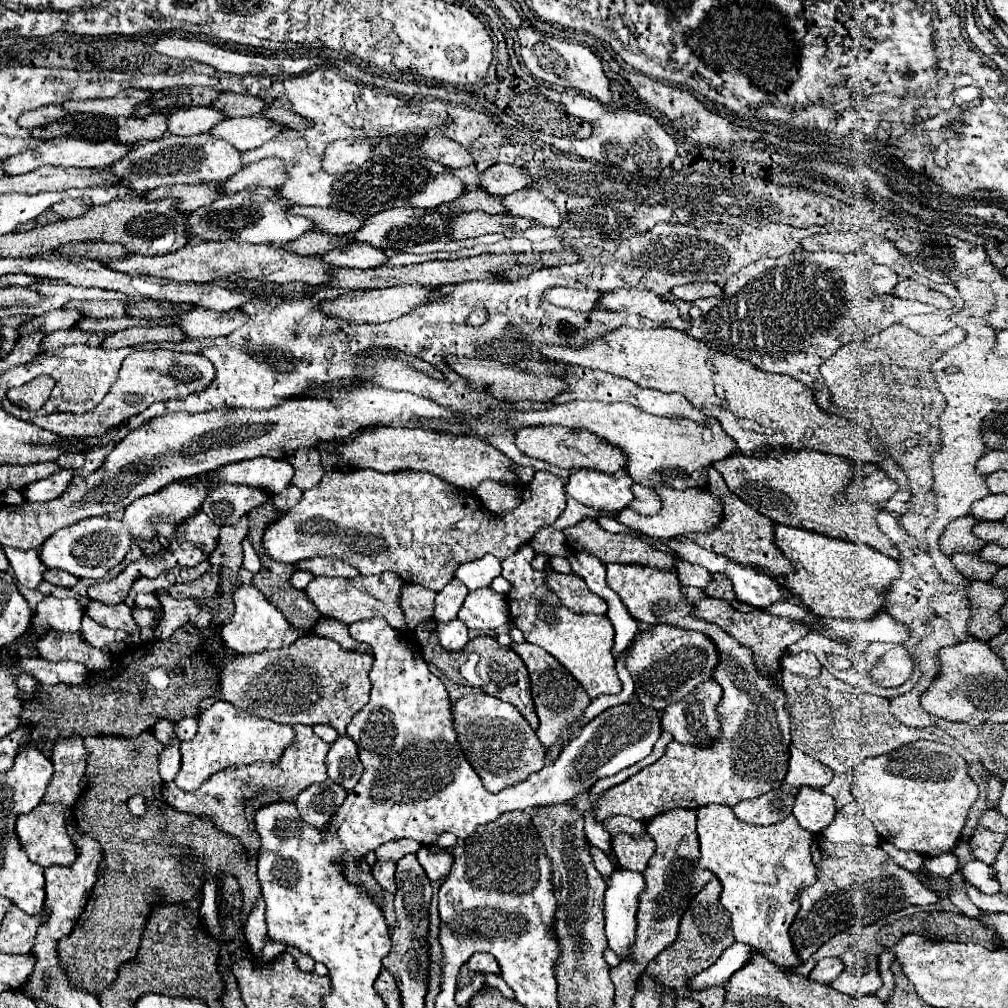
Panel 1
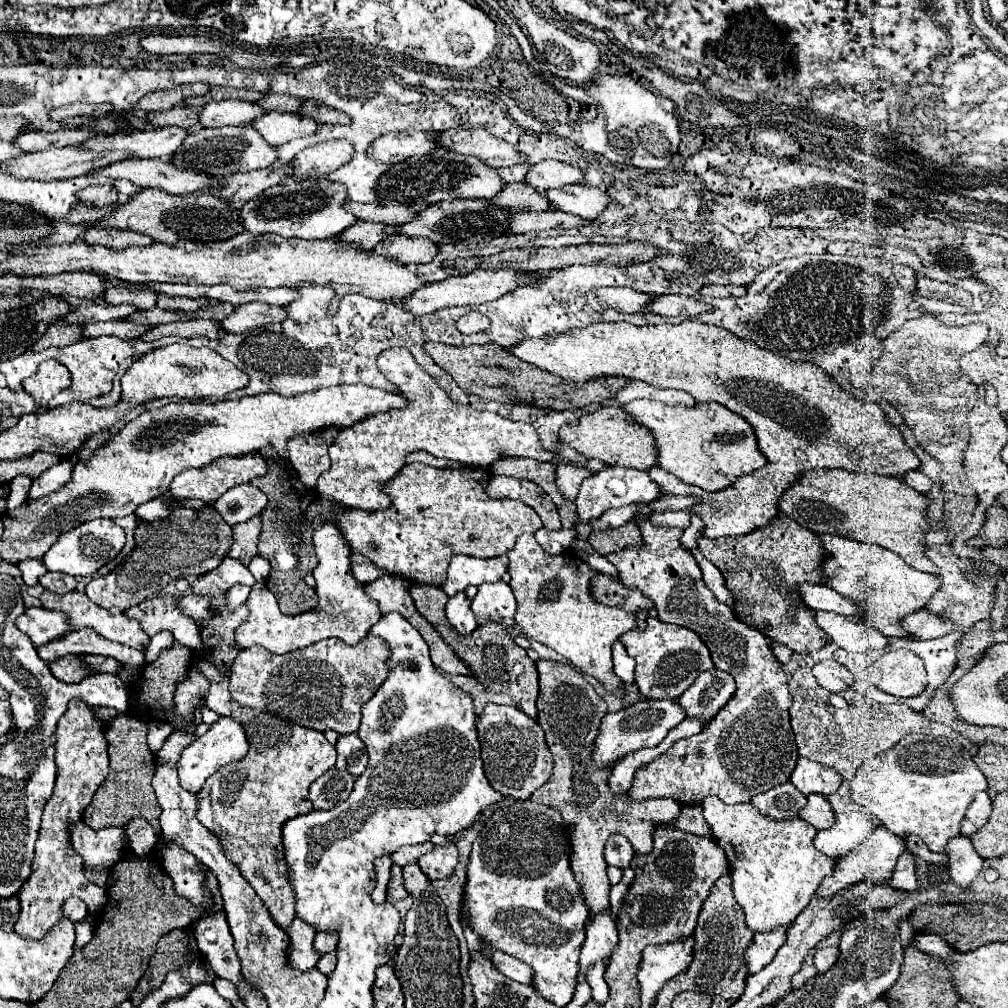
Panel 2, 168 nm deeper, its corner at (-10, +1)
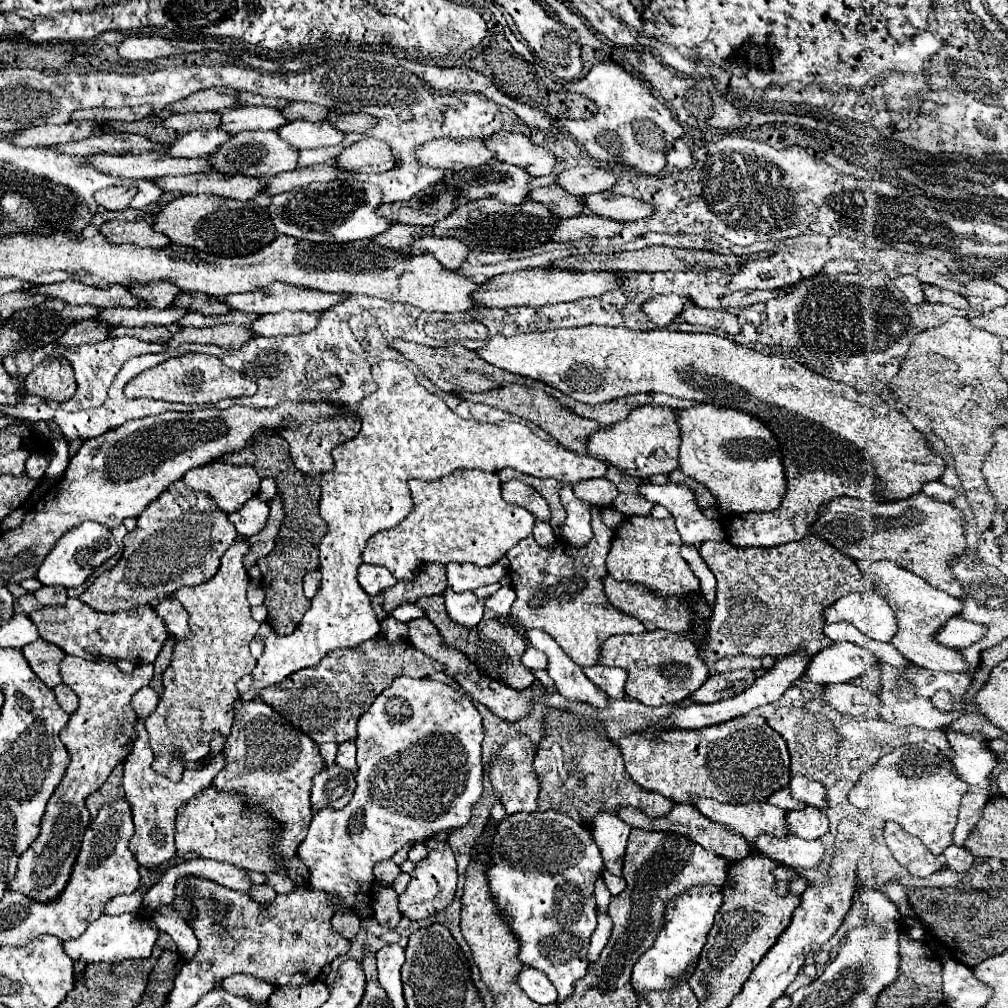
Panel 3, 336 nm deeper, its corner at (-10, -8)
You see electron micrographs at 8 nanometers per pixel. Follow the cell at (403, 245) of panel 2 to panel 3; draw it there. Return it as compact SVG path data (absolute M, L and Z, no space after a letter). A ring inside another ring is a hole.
M424 236L418 238L412 248L410 254L432 254L440 260L440 264L448 270L458 270L464 260L468 258L470 250L466 244L462 244L462 240L456 238L438 238L438 236Z

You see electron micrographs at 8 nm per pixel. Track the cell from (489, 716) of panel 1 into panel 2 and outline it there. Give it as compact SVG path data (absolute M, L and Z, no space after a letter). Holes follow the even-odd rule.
M488 703L476 721L478 741L482 745L484 771L490 785L504 797L528 799L542 787L552 773L552 753L546 745L542 727L524 715L518 707Z

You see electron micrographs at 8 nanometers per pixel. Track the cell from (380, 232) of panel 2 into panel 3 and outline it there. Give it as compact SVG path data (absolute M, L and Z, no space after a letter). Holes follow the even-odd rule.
M392 224L390 230L386 230L384 234L376 236L374 242L376 244L382 244L386 248L392 248L392 250L406 250L412 246L414 240L426 236L428 230L424 226L408 226L408 224Z

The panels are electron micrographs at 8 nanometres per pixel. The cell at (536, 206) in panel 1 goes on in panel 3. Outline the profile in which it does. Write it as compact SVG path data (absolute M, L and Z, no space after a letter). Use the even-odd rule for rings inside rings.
M598 192L592 196L584 196L586 210L596 214L596 216L606 216L612 220L640 220L640 218L650 218L654 214L654 206L636 198L626 198L616 192Z

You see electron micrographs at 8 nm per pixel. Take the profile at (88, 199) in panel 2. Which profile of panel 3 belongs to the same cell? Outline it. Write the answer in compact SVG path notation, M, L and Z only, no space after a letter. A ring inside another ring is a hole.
M116 186L116 188L104 188L94 194L96 202L104 206L106 210L124 210L128 208L128 202L136 196L138 188L128 188L128 186Z

